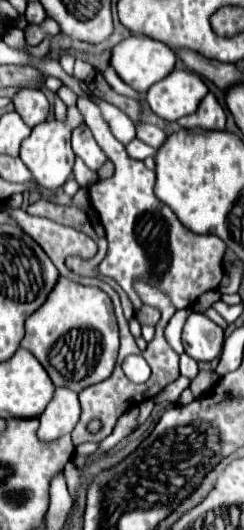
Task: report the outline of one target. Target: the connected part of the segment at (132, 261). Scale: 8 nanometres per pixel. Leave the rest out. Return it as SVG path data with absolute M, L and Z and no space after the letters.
M78 98L78 108L84 114L84 120L92 130L96 142L116 166L112 178L98 180L92 184L92 188L88 188L88 194L92 196L90 204L104 224L108 240L108 252L98 270L100 274L114 278L122 286L134 306L134 316L140 320L140 324L154 326L160 320L160 310L140 300L140 296L134 292L134 282L142 280L154 288L160 288L170 296L172 304L178 310L190 308L204 292L218 288L222 280L222 256L226 252L226 244L214 234L200 236L190 232L178 220L178 216L156 198L156 174L148 170L144 162L132 160L126 154L126 148L108 130L108 124L100 116L98 106L88 98Z

